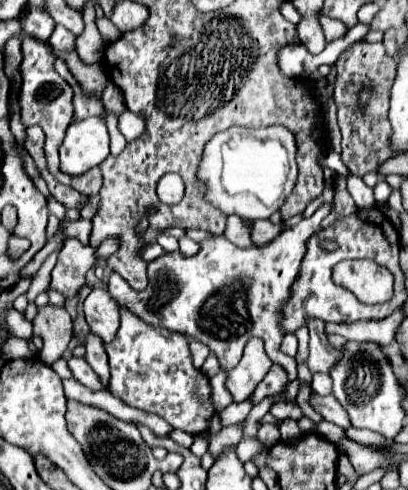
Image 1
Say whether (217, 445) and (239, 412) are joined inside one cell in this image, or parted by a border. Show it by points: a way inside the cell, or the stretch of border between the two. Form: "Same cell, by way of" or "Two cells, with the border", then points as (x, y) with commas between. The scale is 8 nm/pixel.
Two cells, with the border (223, 428), (243, 423)

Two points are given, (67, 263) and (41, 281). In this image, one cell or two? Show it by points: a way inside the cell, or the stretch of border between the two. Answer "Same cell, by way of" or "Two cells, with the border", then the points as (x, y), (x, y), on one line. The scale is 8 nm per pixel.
Two cells, with the border (50, 286), (52, 281), (51, 273), (52, 270), (55, 268), (59, 250)

